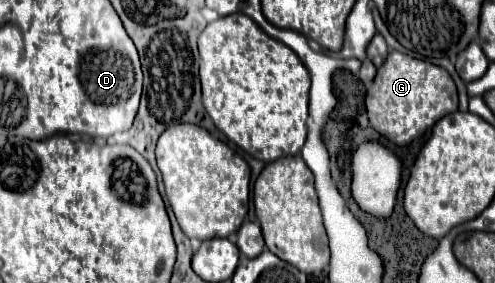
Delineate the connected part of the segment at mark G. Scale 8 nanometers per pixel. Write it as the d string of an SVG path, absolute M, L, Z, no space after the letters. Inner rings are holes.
M391 51L389 59L377 69L377 77L365 97L371 127L401 147L423 135L441 117L455 113L457 103L457 87L445 69L399 51Z

